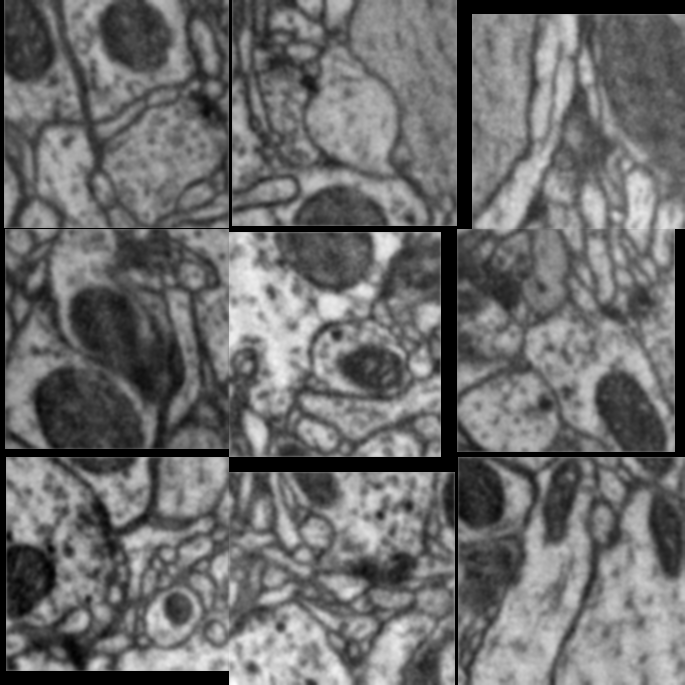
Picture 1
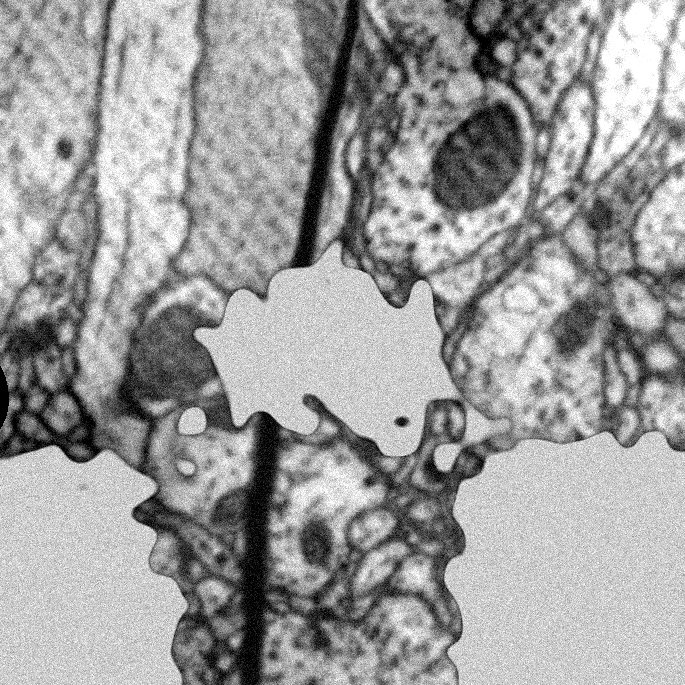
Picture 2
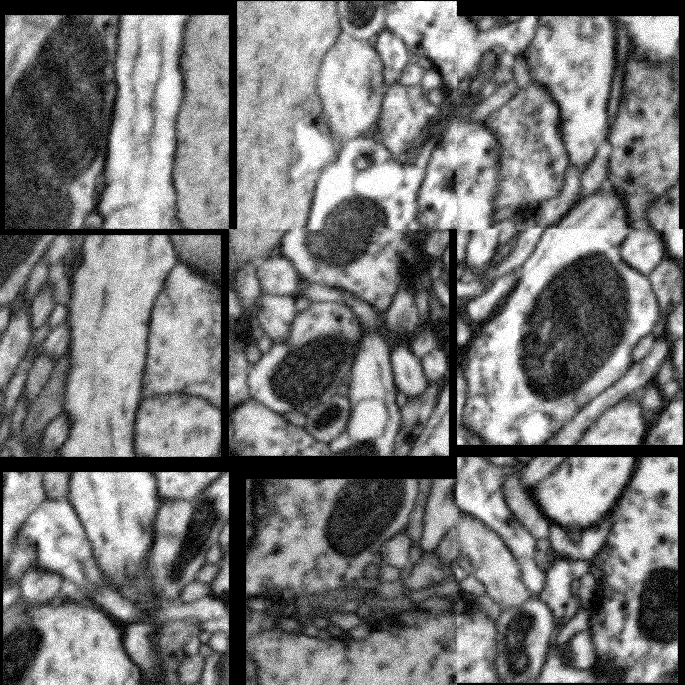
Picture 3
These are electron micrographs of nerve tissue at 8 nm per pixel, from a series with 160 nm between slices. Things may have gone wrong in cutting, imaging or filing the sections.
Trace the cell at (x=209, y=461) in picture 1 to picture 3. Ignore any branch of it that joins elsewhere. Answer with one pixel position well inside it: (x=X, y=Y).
(x=493, y=564)

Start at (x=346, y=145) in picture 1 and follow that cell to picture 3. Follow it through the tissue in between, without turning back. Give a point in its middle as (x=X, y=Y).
(x=353, y=88)

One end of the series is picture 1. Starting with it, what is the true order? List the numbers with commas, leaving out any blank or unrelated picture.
1, 3, 2

